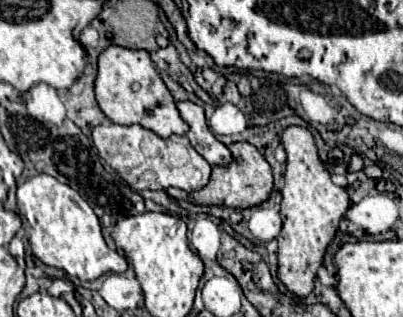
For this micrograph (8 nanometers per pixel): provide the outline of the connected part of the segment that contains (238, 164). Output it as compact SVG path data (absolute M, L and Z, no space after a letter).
M236 142L230 144L232 150L232 164L230 166L214 166L212 168L212 176L206 188L198 190L198 192L184 192L178 188L168 188L166 192L174 198L174 200L192 200L194 204L200 206L230 206L230 208L254 208L260 206L262 202L266 202L270 198L272 186L274 186L274 178L272 178L272 170L270 164L264 160L264 156L248 142Z

